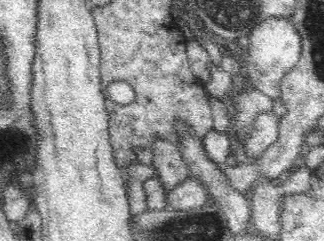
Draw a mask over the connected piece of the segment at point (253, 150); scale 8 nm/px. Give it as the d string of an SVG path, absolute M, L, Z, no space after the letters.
M273 111L259 114L256 117L250 135L249 159L262 156L266 148L278 139L280 120L280 117Z

